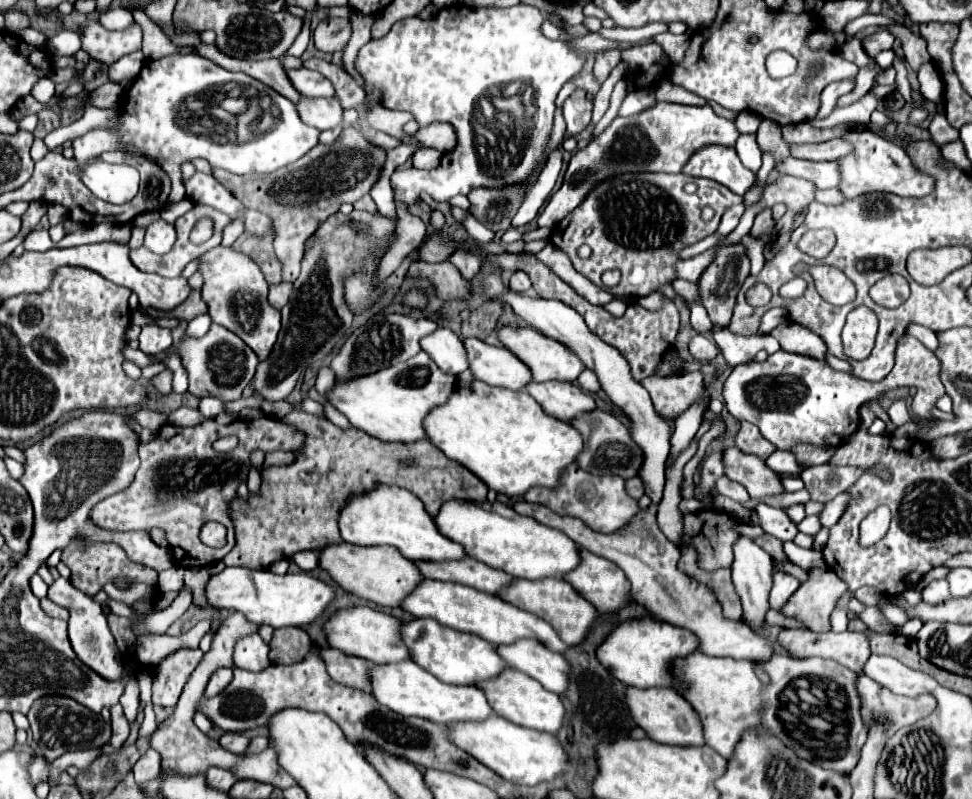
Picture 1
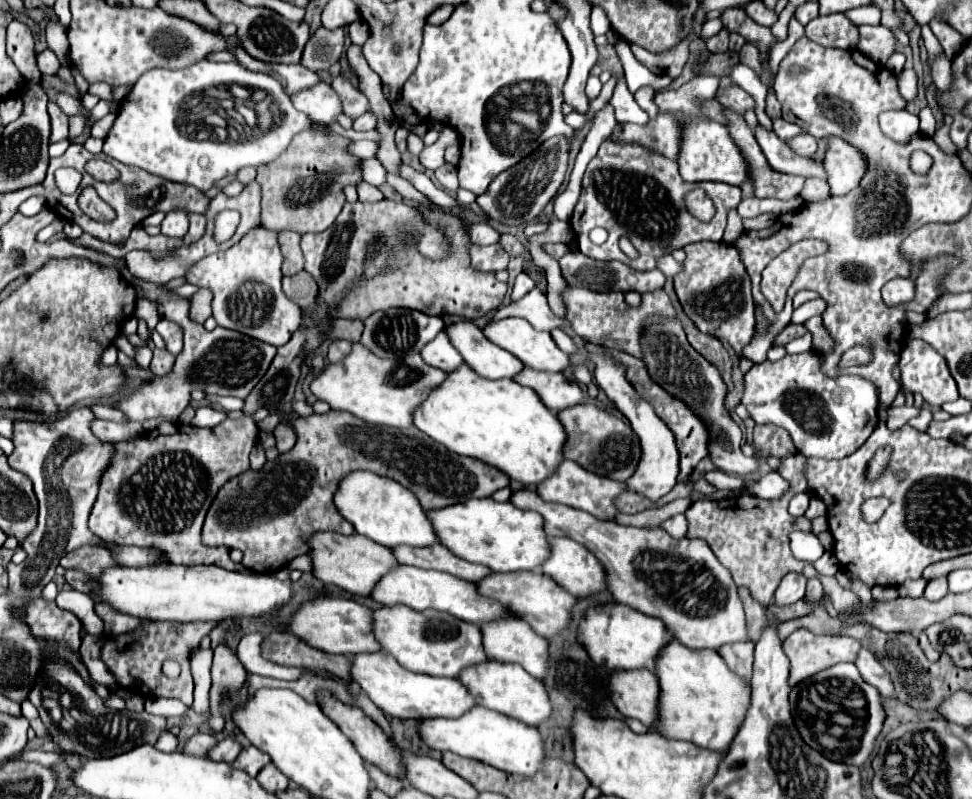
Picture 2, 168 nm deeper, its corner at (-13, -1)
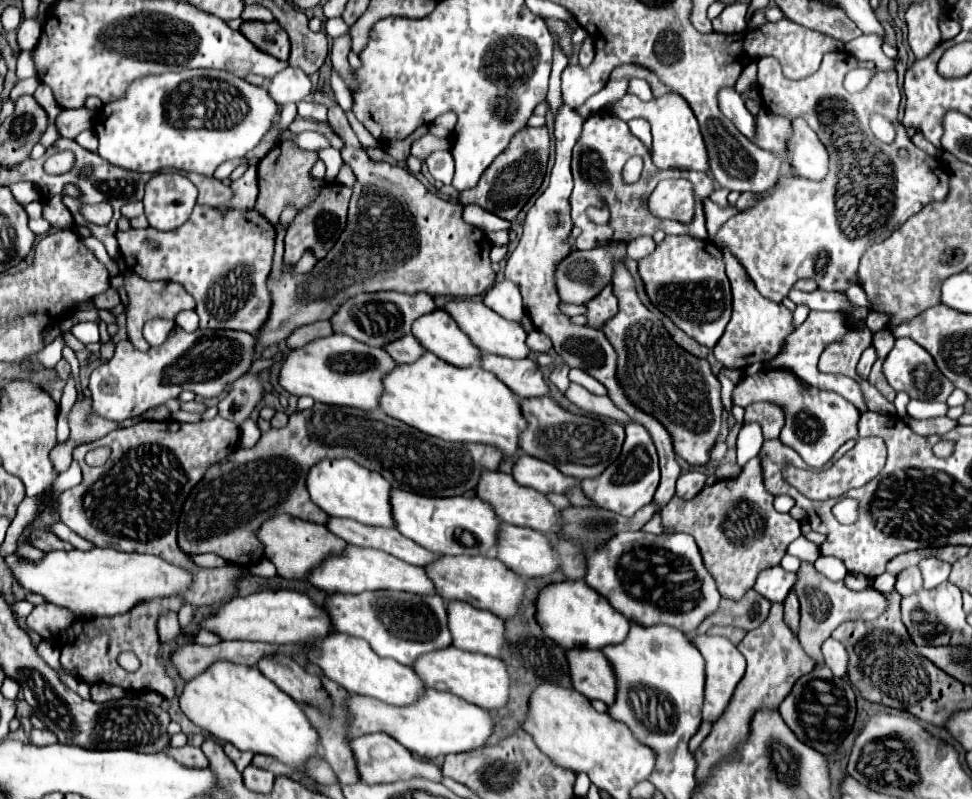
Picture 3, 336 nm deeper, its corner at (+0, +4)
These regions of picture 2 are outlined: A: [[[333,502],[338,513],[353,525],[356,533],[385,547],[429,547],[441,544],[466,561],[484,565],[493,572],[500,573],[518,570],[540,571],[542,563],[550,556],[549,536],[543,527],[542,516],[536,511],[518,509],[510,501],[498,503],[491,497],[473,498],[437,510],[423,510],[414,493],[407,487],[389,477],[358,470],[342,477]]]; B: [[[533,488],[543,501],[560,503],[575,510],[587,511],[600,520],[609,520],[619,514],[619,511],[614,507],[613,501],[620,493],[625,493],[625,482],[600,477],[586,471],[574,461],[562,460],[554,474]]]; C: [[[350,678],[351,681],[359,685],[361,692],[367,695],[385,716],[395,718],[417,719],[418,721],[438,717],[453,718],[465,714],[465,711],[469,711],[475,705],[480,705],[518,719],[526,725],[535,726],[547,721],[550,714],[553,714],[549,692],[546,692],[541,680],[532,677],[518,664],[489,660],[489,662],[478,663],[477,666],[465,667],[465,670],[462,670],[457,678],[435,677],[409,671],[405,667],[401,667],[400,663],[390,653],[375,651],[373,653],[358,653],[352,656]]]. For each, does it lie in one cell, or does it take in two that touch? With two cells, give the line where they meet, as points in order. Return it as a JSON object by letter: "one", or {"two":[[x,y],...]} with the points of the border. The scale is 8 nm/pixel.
{"A":{"two":[[425,510],[424,513],[432,527],[433,533],[440,543]]},"B":"one","C":{"two":[[456,678],[465,686],[477,704]]}}

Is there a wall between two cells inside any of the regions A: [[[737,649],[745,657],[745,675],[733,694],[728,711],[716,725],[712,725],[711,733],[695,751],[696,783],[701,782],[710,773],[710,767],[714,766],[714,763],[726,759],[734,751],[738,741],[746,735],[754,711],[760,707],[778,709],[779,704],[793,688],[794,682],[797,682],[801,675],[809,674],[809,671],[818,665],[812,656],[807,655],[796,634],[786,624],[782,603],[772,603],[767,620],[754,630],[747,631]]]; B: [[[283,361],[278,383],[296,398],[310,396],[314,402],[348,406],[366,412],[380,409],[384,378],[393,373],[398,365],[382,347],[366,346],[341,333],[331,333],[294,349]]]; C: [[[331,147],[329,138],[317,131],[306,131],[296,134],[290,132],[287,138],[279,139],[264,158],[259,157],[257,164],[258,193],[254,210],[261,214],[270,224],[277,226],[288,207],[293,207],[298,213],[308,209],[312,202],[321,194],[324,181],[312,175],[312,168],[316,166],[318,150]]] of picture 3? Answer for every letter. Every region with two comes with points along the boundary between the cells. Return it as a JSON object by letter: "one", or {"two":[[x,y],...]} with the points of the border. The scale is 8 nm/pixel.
{"A":"one","B":"one","C":{"two":[[298,134],[295,141],[301,147],[317,151]]}}

